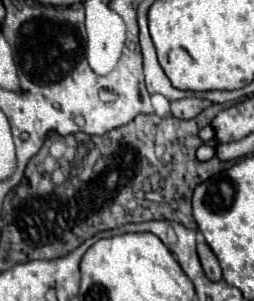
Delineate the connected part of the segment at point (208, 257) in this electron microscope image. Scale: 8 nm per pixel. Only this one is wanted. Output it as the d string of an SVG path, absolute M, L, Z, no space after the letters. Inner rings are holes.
M200 243L198 245L198 257L200 257L200 263L202 263L202 269L206 273L206 277L210 281L220 281L222 279L222 269L220 269L220 263L216 259L216 255L210 251L210 247L206 243Z

